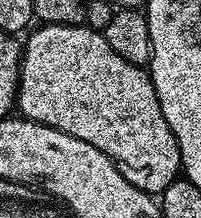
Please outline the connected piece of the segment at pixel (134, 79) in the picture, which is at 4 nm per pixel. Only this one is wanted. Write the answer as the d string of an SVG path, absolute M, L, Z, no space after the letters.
M39 24L37 28L38 30L22 45L22 63L18 67L17 112L27 121L56 127L76 139L84 139L88 143L92 143L92 147L104 151L115 163L121 166L124 179L128 179L128 183L132 183L140 191L151 195L161 195L173 181L179 180L182 167L180 147L176 143L176 135L172 135L172 131L168 127L168 119L164 119L164 111L160 111L160 99L156 99L156 87L152 83L149 72L143 66L128 63L128 59L120 59L120 55L116 55L116 51L112 51L112 47L108 47L105 32L91 29L89 24L73 25L72 27Z

